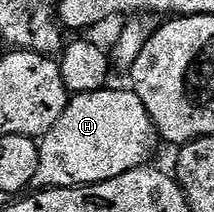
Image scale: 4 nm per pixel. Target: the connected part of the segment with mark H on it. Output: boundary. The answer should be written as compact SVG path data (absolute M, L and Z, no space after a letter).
M111 88L70 98L63 116L40 140L40 163L33 178L34 190L102 183L146 166L152 160L150 157L161 139L146 106L132 89Z

